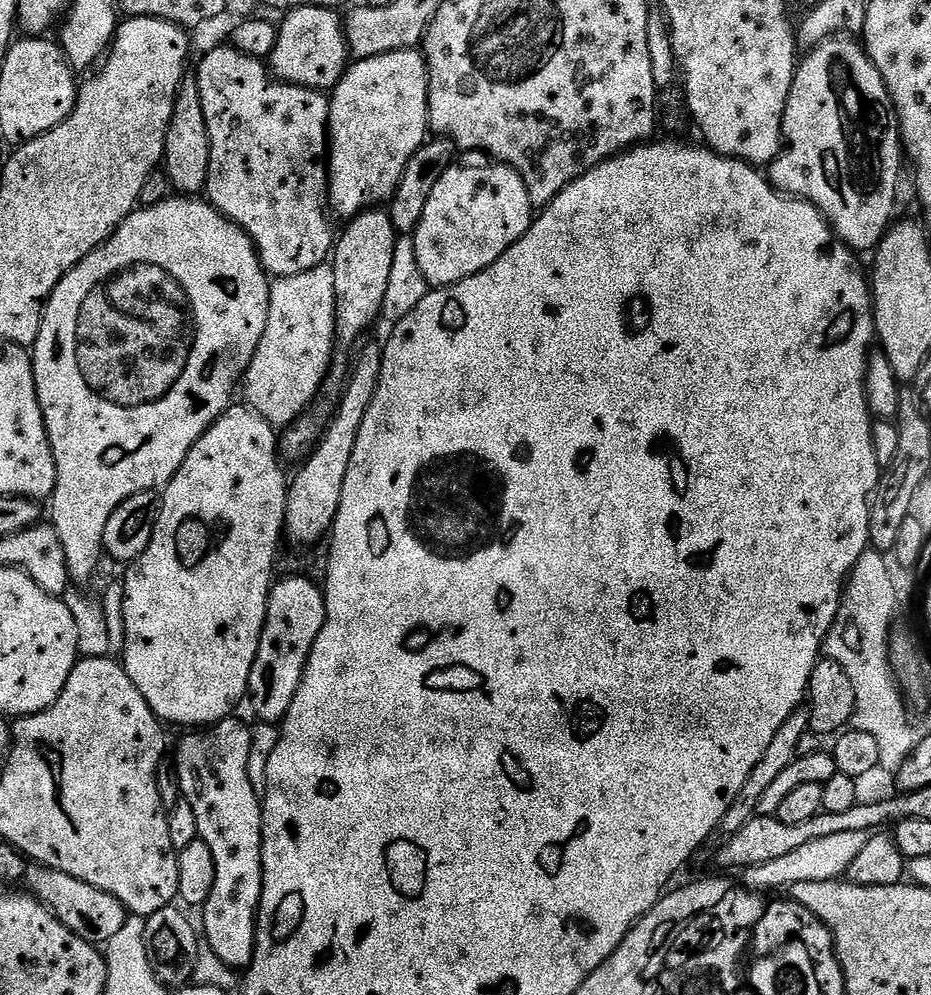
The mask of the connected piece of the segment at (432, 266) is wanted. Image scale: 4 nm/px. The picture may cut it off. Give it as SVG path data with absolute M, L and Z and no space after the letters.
M460 162L453 163L451 168L438 178L434 191L430 194L430 202L426 202L426 210L422 210L422 222L416 227L416 261L429 285L444 288L454 282L462 282L462 278L470 278L486 266L498 262L522 234L531 226L534 209L522 178L513 168L499 162L484 162L481 168L468 164L463 168Z

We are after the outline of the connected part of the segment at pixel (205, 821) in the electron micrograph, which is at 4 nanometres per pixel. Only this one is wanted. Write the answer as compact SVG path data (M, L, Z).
M236 719L219 720L217 724L184 734L176 748L174 767L180 779L182 799L194 806L194 818L198 818L198 839L206 842L214 854L214 890L210 890L210 898L202 906L202 936L207 951L209 948L226 967L244 970L252 962L256 945L256 908L262 898L262 800L254 790L248 773L252 733L249 725Z

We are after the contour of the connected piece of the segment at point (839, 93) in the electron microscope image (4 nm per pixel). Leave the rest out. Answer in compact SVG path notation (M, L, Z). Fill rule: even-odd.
M859 39L826 40L805 56L799 61L784 111L786 147L772 161L766 175L773 188L814 205L831 224L833 233L853 252L871 253L893 223L894 184L902 172L900 126L888 99L888 87Z

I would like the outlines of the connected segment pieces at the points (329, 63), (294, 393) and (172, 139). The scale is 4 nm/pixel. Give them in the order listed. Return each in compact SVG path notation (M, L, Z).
M308 3L301 8L293 8L287 13L284 21L279 21L276 33L276 45L270 57L270 71L278 80L285 84L297 84L303 88L331 90L344 77L350 64L348 40L344 37L344 25L341 13L334 8L319 8Z
M325 262L314 266L314 270L302 270L302 274L290 274L289 276L281 276L271 281L272 289L270 290L270 318L266 318L266 330L262 334L262 342L258 342L258 350L254 350L254 358L250 362L250 366L244 372L242 381L242 392L244 388L244 396L247 407L253 408L258 414L262 414L262 418L266 418L266 422L270 422L272 427L277 430L283 430L296 423L301 416L309 411L308 403L316 396L316 391L324 384L324 375L328 372L328 367L332 364L332 343L337 343L336 334L336 299L334 298L334 274L332 273L331 263Z
M185 78L180 83L180 94L174 102L174 114L166 130L163 171L169 185L180 194L200 194L208 187L210 166L210 134L206 130L206 114L202 114L202 94L198 94L195 79Z

